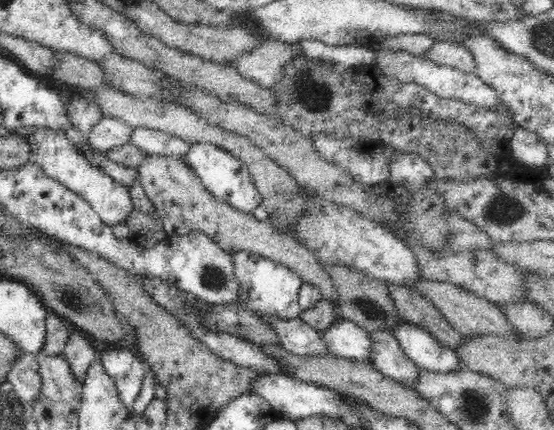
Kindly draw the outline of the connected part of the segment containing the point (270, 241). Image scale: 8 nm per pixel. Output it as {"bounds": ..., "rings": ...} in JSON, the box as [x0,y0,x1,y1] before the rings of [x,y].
{"bounds":[137,156,339,304],"rings":[[[148,156],[137,168],[139,181],[152,201],[155,213],[161,217],[164,232],[168,237],[184,236],[191,232],[206,232],[224,251],[247,251],[260,254],[278,264],[289,267],[302,278],[303,283],[315,285],[323,299],[338,304],[339,292],[325,269],[304,244],[288,234],[276,232],[270,221],[259,221],[250,212],[231,207],[217,200],[184,161],[166,156]]]}

